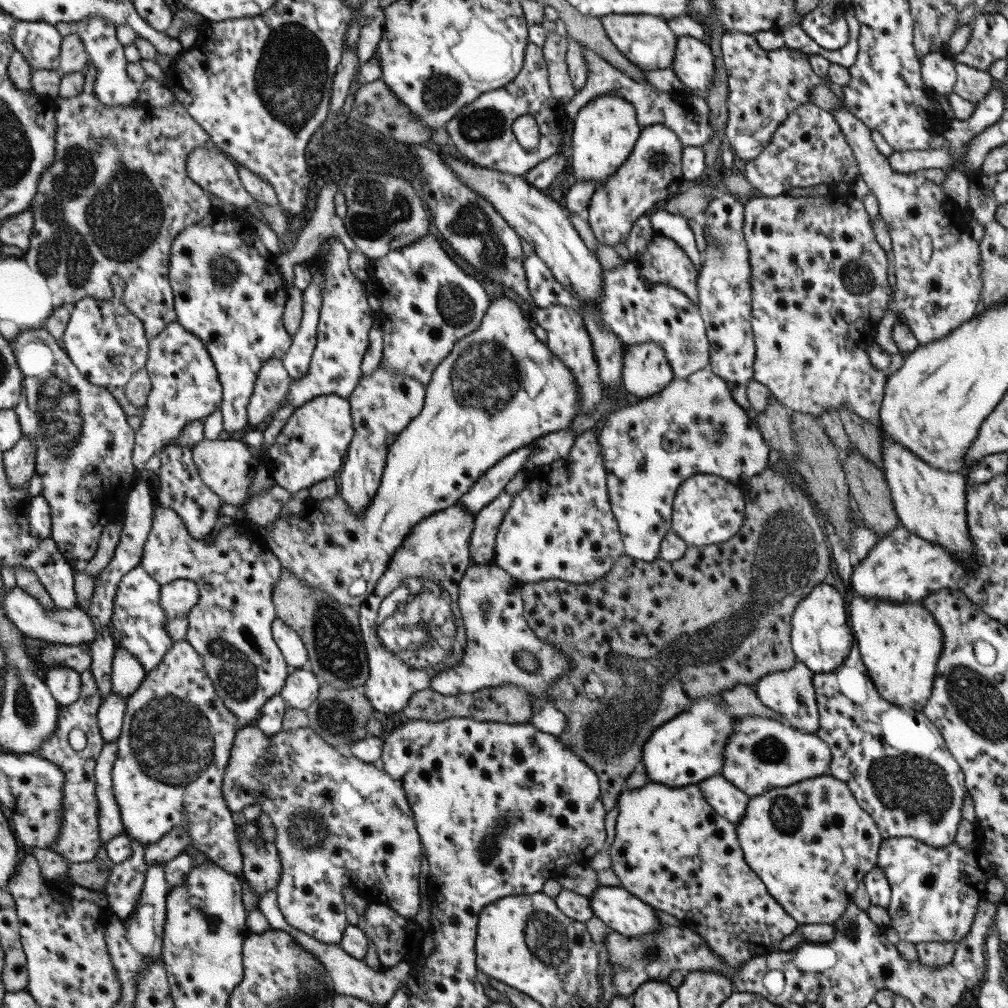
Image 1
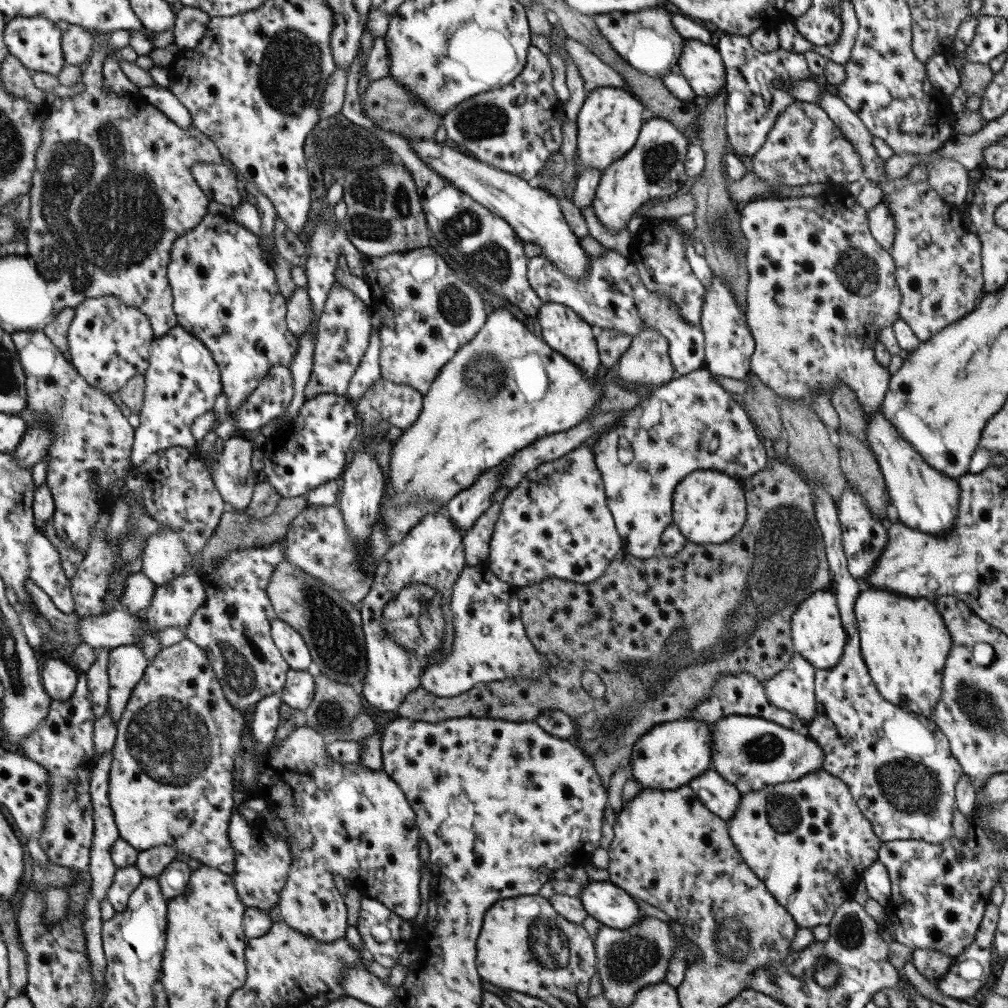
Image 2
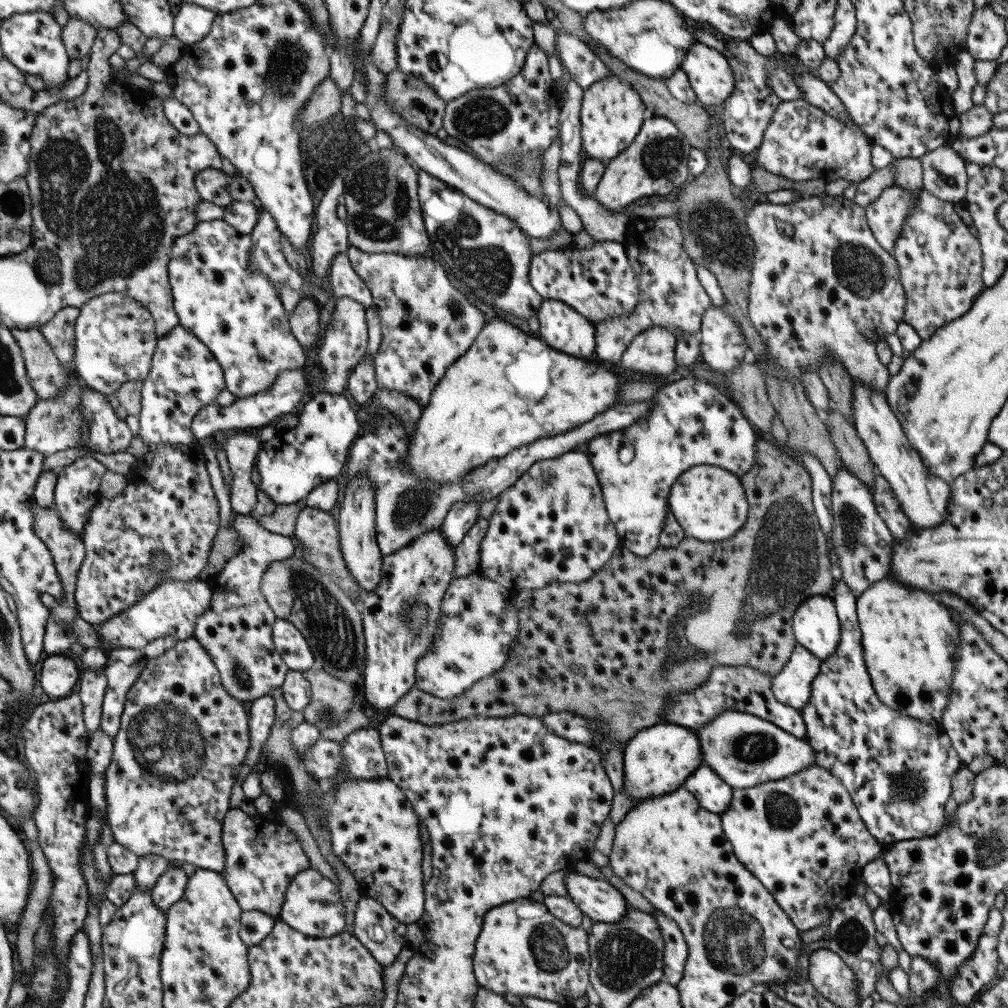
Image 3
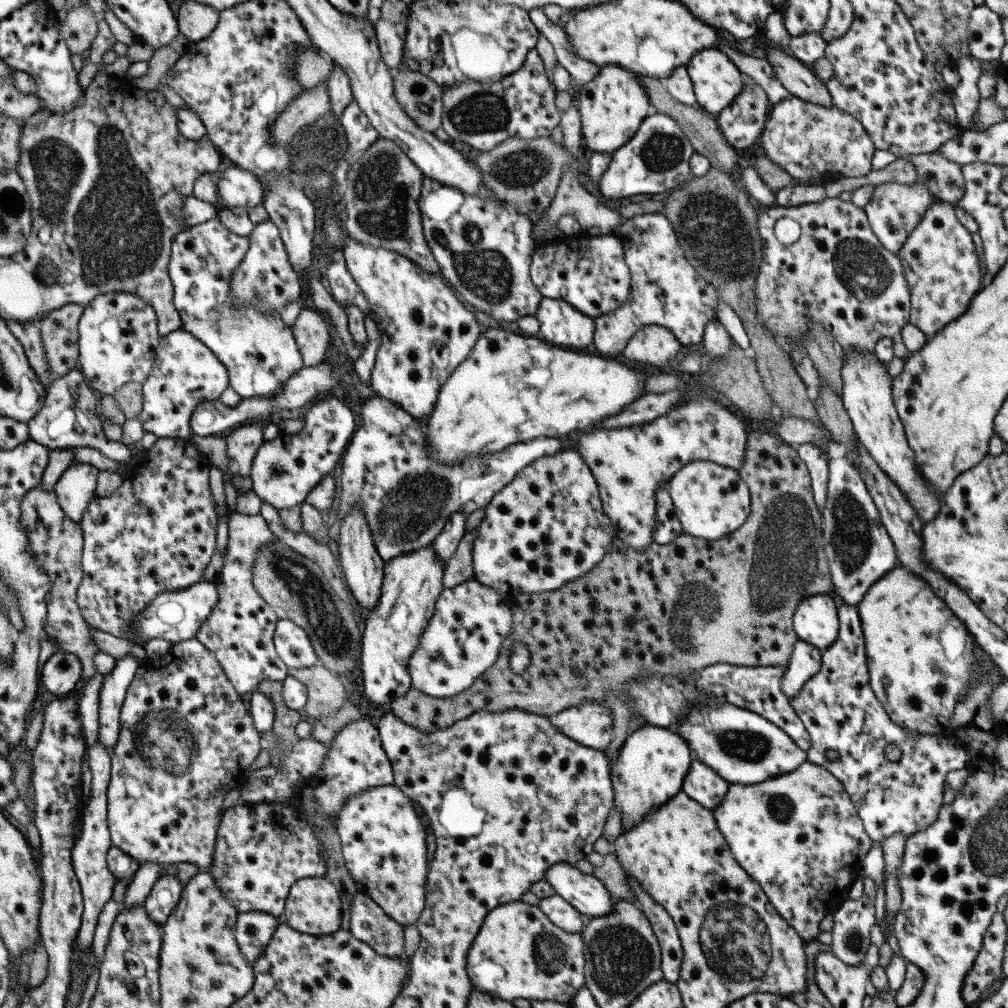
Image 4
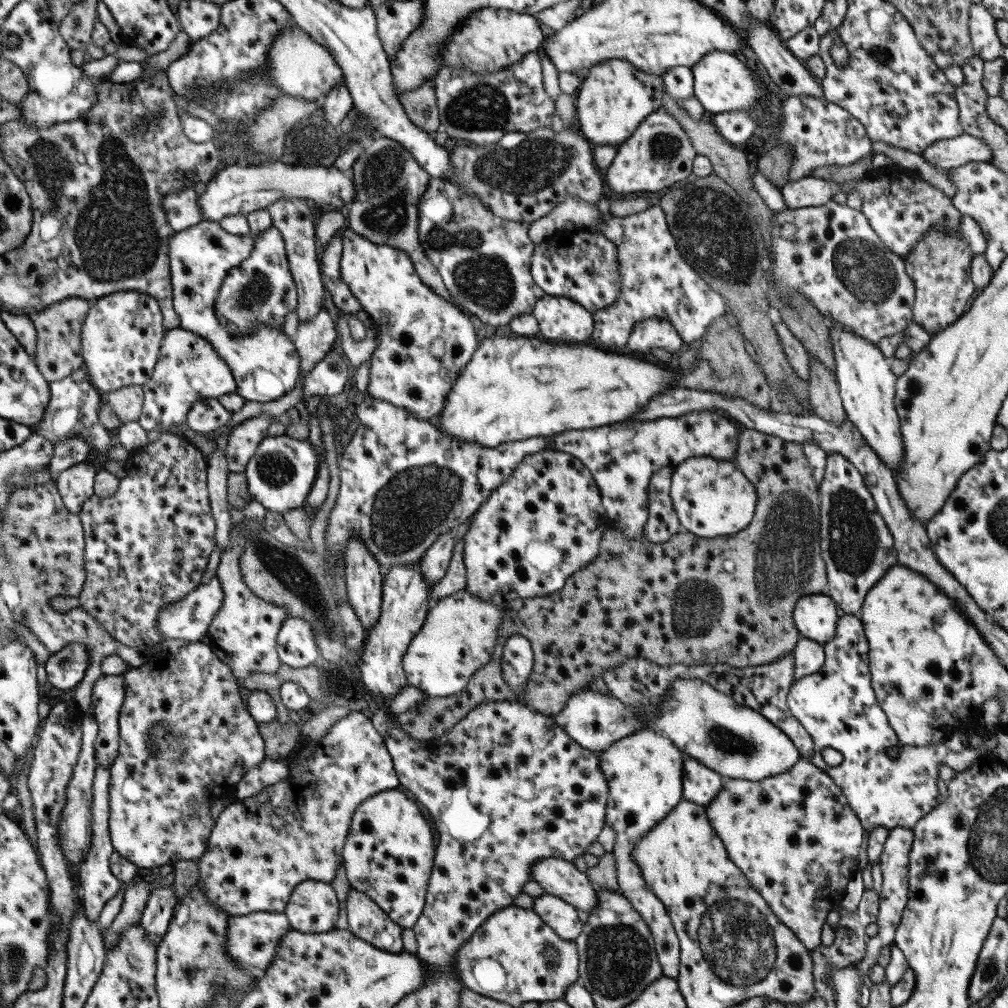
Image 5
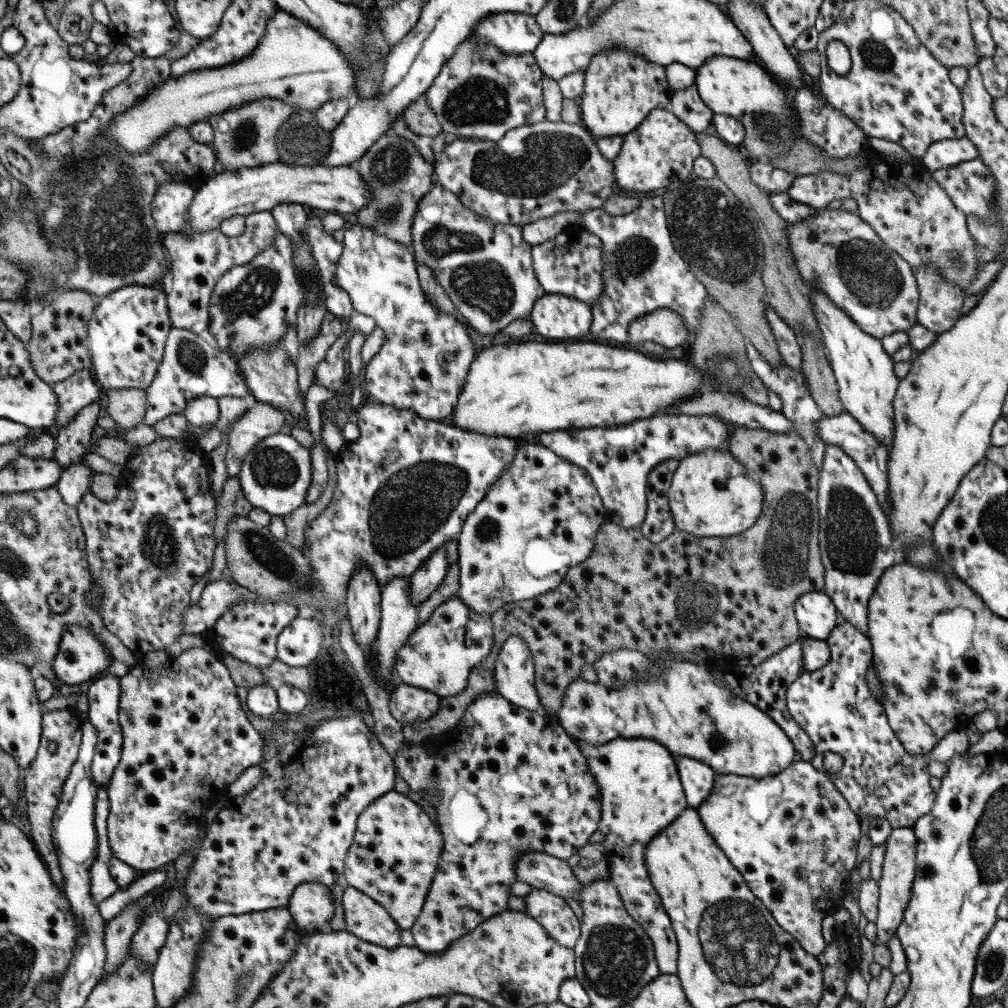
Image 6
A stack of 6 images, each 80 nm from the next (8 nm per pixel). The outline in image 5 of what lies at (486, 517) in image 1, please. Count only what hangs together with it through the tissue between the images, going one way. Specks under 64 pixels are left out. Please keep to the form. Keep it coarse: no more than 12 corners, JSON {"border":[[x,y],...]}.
{"border":[[463,541],[454,546],[445,574],[432,586],[430,600],[465,586]]}

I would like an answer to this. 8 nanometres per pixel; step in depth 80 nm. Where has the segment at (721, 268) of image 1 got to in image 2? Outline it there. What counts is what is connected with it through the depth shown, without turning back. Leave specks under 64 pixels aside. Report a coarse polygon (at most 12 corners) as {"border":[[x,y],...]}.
{"border":[[712,274],[699,328],[705,369],[743,380],[754,340],[725,279]]}

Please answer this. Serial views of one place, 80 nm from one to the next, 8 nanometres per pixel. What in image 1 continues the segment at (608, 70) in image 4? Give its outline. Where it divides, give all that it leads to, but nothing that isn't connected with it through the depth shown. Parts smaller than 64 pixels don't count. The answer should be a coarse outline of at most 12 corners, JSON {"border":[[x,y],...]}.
{"border":[[615,93],[569,121],[576,181],[600,185],[631,154],[641,127]]}

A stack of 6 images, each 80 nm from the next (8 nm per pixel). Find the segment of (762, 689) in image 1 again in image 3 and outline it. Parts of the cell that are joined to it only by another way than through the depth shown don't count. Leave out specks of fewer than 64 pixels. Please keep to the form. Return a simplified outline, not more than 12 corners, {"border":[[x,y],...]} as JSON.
{"border":[[796,644],[771,679],[774,697],[800,712],[820,665]]}

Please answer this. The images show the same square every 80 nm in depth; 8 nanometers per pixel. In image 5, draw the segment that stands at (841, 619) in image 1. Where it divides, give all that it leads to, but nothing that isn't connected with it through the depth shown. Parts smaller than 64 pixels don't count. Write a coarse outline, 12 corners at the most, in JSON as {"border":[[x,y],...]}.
{"border":[[826,593],[798,597],[792,620],[800,637],[834,635],[839,608]]}

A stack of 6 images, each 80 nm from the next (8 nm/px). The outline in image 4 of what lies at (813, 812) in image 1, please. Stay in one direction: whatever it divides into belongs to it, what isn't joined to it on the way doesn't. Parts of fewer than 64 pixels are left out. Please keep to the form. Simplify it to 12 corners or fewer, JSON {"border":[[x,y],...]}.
{"border":[[803,761],[728,783],[735,862],[805,945],[873,841]]}

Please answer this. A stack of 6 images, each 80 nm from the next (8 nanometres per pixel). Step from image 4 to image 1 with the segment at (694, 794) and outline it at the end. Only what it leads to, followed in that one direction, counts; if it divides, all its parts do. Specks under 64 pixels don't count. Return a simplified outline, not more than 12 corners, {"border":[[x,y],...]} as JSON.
{"border":[[720,773],[697,784],[705,802],[734,825],[749,796]]}

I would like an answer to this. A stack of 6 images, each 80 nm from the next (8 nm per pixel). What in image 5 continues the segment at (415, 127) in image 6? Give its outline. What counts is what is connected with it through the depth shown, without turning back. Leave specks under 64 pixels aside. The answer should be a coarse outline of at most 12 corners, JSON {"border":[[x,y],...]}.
{"border":[[433,79],[398,97],[407,118],[425,133],[439,126]]}

